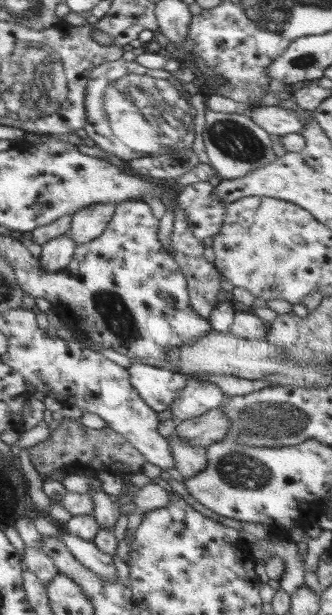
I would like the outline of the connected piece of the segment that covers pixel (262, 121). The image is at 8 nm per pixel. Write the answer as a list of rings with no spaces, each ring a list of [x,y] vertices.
[[[255,106],[248,110],[249,118],[262,127],[269,135],[286,136],[304,130],[302,119],[296,119],[294,113],[284,111],[280,106]]]

